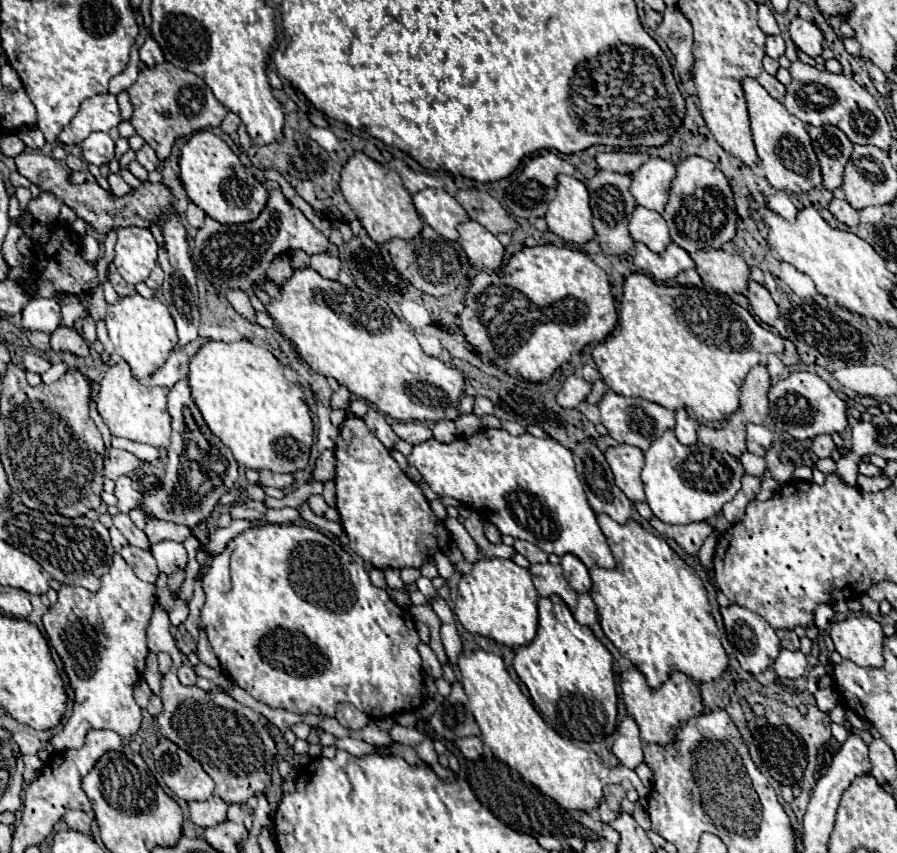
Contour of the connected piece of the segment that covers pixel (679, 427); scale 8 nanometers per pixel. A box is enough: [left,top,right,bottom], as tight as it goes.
[674,408,698,446]

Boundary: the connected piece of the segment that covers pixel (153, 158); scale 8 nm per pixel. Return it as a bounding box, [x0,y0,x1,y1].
[136,144,160,172]

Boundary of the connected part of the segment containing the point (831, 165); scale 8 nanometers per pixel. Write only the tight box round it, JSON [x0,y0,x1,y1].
[806,126,852,190]

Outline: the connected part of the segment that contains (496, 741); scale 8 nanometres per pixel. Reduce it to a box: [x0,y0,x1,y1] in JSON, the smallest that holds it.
[458,650,650,812]

